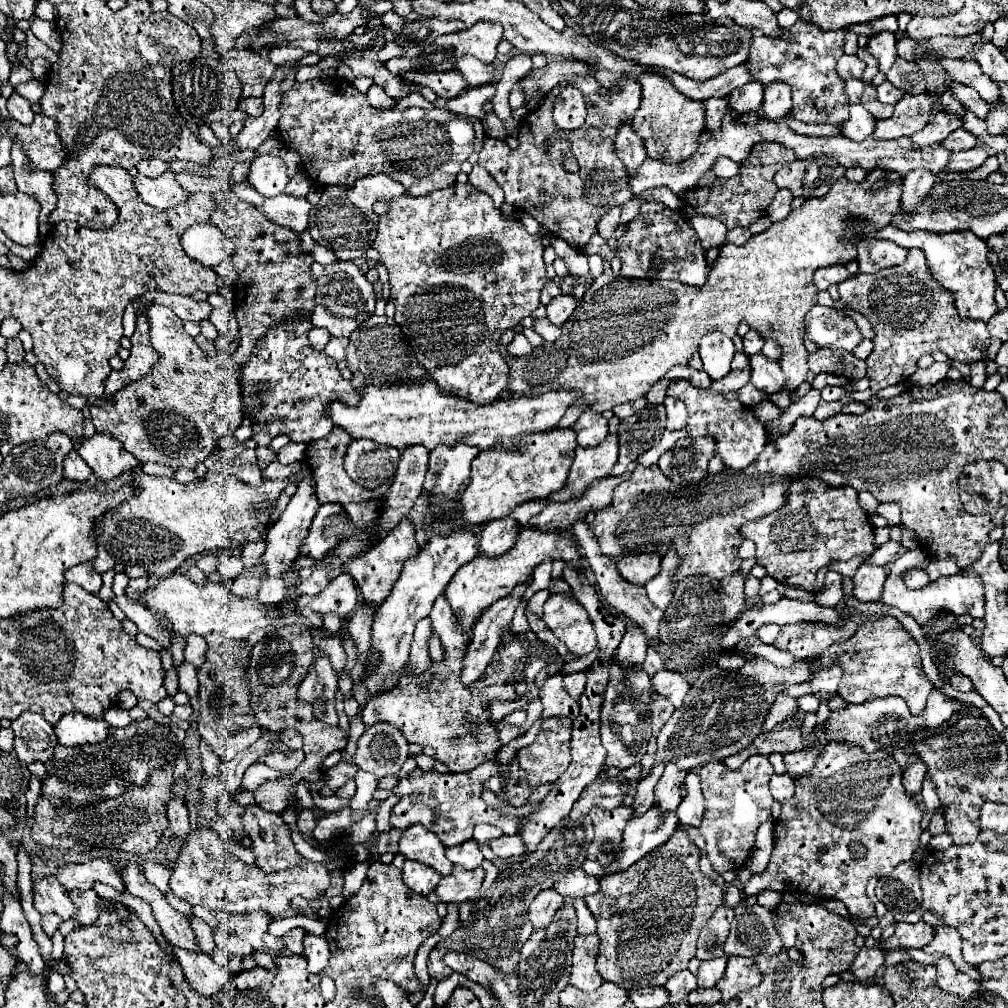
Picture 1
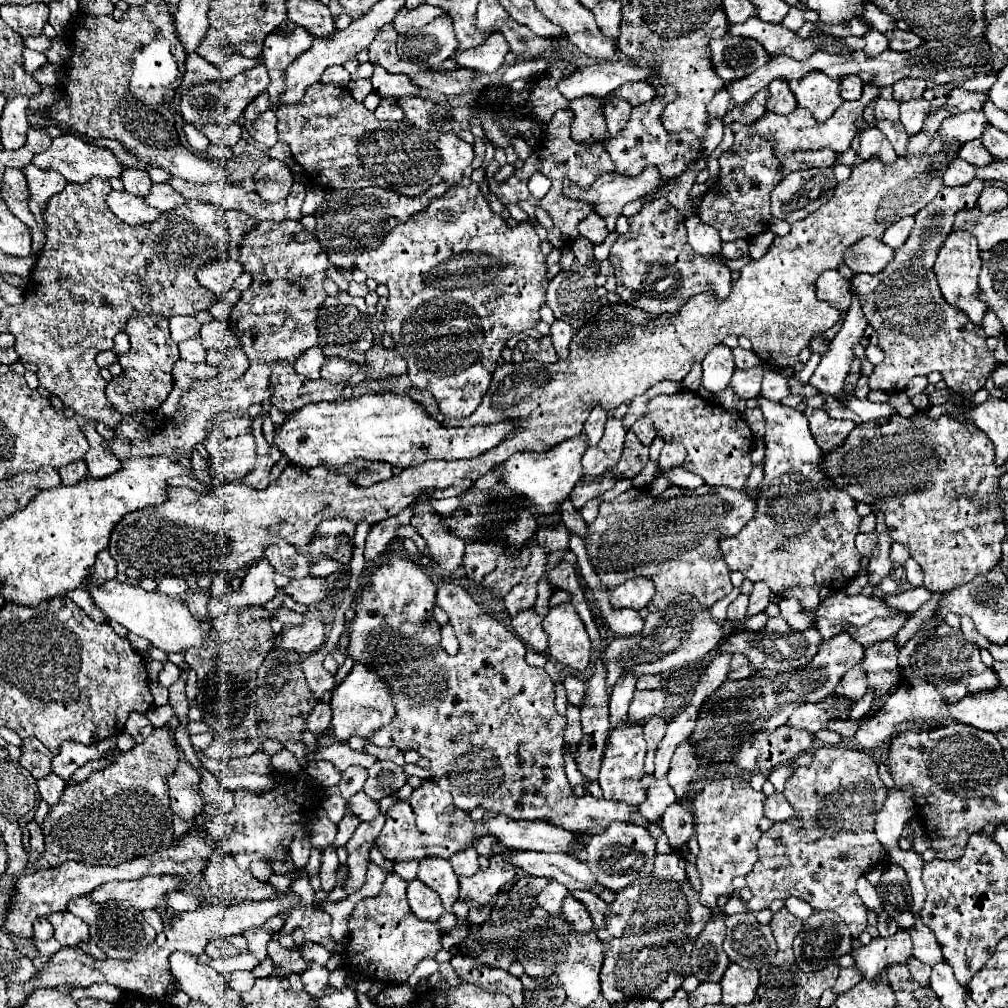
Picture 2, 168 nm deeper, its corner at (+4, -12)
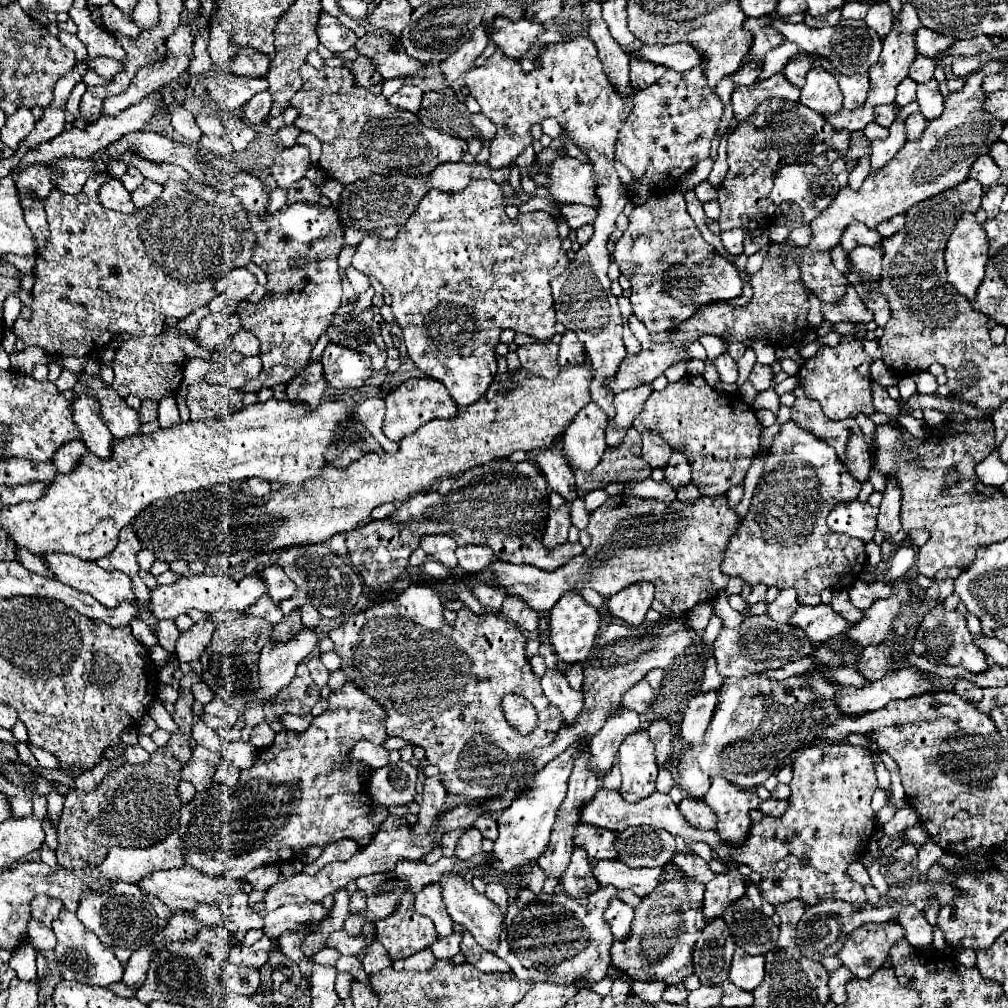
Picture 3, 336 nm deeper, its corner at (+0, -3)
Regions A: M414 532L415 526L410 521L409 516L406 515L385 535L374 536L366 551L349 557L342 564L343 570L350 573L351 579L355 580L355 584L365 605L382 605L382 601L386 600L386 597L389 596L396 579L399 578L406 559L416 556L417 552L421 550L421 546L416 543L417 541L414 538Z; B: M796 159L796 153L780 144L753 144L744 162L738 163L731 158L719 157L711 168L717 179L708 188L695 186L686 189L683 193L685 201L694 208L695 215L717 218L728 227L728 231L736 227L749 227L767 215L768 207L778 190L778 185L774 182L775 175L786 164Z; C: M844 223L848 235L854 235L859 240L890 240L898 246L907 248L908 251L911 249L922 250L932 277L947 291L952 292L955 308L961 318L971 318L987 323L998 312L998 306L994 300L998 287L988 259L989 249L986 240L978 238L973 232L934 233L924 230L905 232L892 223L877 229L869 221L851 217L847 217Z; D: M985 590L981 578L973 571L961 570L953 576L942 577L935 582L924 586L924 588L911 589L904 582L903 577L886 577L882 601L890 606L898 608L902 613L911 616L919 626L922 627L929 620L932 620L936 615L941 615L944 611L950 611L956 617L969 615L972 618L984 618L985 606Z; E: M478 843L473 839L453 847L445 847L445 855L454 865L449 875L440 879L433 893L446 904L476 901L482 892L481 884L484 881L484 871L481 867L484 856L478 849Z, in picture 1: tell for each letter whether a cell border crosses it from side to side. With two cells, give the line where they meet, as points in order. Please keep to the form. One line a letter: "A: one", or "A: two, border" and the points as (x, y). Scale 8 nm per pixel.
A: one
B: two, border (741, 163), (739, 171), (735, 175), (717, 179)
C: one
D: one
E: two, border (454, 866), (457, 864), (465, 868), (480, 867)

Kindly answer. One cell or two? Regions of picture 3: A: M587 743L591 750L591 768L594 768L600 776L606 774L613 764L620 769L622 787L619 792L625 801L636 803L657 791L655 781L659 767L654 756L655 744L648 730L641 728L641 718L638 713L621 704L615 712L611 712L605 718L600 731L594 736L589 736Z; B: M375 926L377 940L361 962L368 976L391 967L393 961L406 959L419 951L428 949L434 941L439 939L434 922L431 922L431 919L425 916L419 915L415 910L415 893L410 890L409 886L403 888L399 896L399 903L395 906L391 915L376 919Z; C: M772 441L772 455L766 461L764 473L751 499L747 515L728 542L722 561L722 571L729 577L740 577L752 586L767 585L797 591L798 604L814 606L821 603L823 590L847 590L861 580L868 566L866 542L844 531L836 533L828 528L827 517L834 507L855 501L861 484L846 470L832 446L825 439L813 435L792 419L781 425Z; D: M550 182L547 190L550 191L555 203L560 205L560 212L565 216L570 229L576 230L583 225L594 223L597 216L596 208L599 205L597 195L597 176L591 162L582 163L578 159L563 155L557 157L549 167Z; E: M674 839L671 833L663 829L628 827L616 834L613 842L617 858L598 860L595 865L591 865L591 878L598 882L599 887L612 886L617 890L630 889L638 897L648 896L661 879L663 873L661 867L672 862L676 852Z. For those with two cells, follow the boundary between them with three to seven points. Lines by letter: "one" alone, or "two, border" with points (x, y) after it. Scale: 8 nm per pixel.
A: two, border (640, 729), (630, 732), (618, 744), (614, 764)
B: two, border (377, 939), (386, 949), (386, 954), (392, 961)
C: one
D: two, border (560, 207), (565, 203), (582, 203), (595, 208)
E: two, border (615, 859), (633, 867), (660, 868)

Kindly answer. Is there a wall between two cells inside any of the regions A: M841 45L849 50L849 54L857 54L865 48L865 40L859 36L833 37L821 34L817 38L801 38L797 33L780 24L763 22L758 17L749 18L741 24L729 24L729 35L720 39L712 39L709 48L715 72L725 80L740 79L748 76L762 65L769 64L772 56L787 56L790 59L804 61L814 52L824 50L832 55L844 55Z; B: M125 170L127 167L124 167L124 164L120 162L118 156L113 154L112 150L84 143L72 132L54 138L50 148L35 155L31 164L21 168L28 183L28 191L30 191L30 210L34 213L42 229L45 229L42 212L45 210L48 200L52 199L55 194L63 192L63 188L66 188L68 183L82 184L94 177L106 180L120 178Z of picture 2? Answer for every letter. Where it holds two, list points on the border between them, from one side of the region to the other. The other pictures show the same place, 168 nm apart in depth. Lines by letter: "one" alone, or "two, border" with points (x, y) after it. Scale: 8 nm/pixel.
A: two, border (729, 35), (743, 35), (755, 39), (772, 55)
B: two, border (32, 163), (44, 169), (56, 169), (69, 182)

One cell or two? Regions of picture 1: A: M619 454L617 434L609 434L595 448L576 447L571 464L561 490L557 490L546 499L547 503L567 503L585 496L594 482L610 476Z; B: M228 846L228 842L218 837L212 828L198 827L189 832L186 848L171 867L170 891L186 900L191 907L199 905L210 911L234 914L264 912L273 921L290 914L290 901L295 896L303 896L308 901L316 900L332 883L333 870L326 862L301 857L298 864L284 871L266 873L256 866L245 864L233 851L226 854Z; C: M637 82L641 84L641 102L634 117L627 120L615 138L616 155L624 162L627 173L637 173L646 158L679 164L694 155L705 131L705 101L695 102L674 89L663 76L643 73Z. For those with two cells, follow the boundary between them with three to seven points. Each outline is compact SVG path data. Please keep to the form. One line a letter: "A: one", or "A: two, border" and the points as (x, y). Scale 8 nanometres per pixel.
A: one
B: one
C: two, border (631, 119), (631, 129), (642, 141), (643, 148), (649, 157)

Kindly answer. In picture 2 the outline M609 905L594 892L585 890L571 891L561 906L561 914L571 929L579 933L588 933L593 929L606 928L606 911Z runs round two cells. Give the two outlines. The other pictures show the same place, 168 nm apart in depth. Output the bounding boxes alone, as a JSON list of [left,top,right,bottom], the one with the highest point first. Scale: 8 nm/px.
[[571,890,609,929],[561,893,595,933]]

